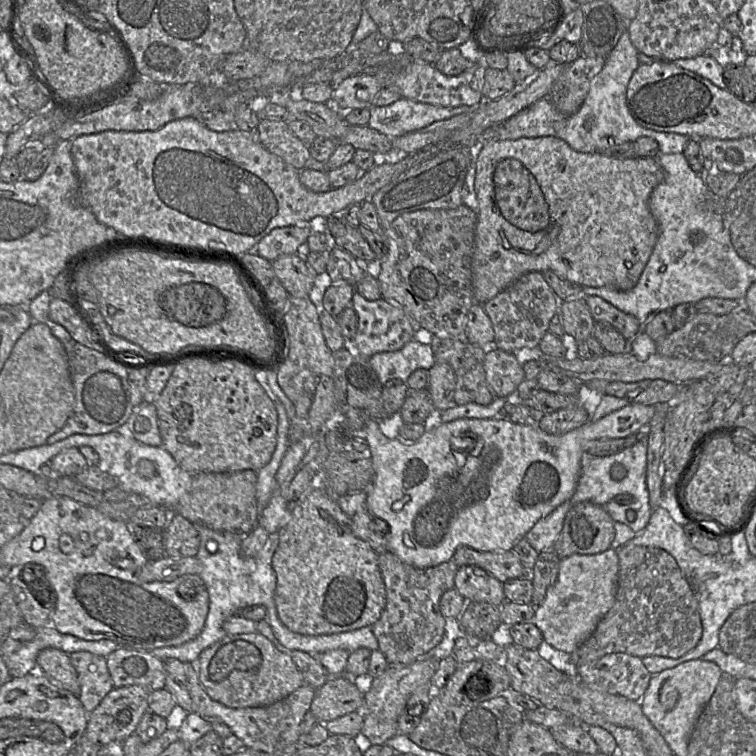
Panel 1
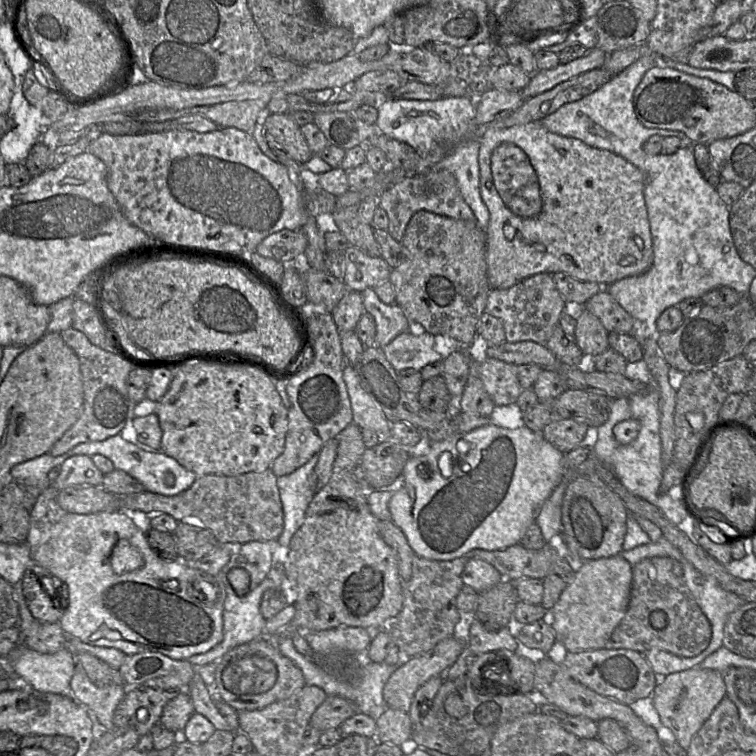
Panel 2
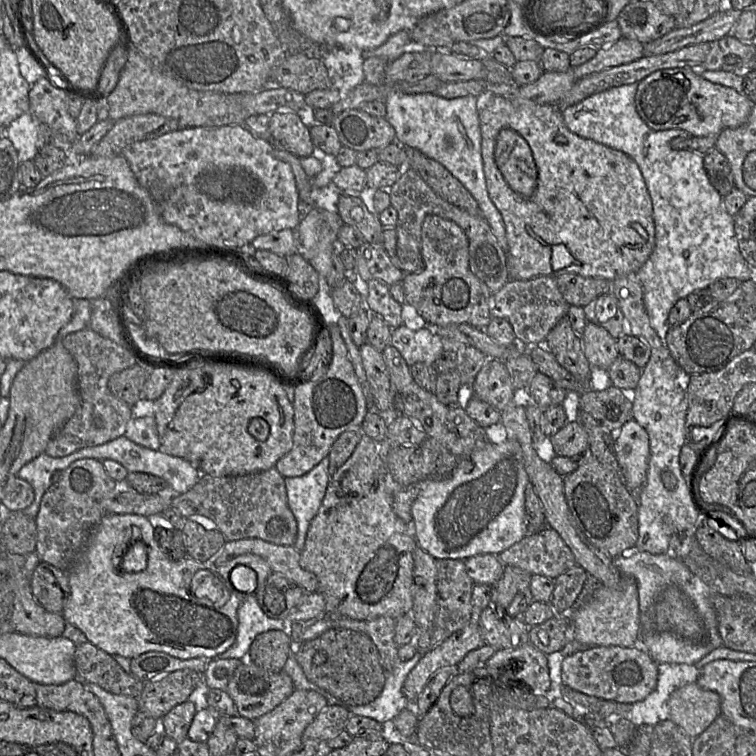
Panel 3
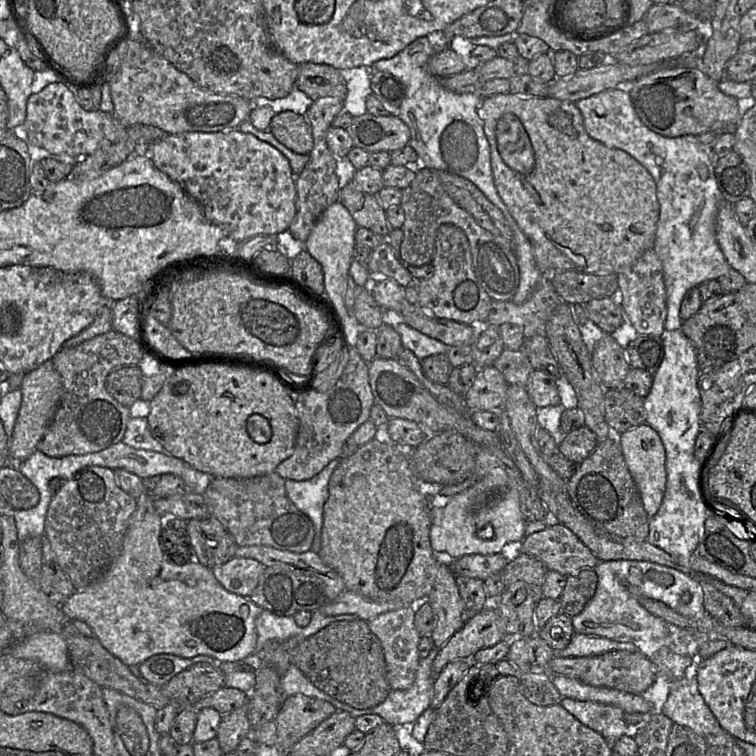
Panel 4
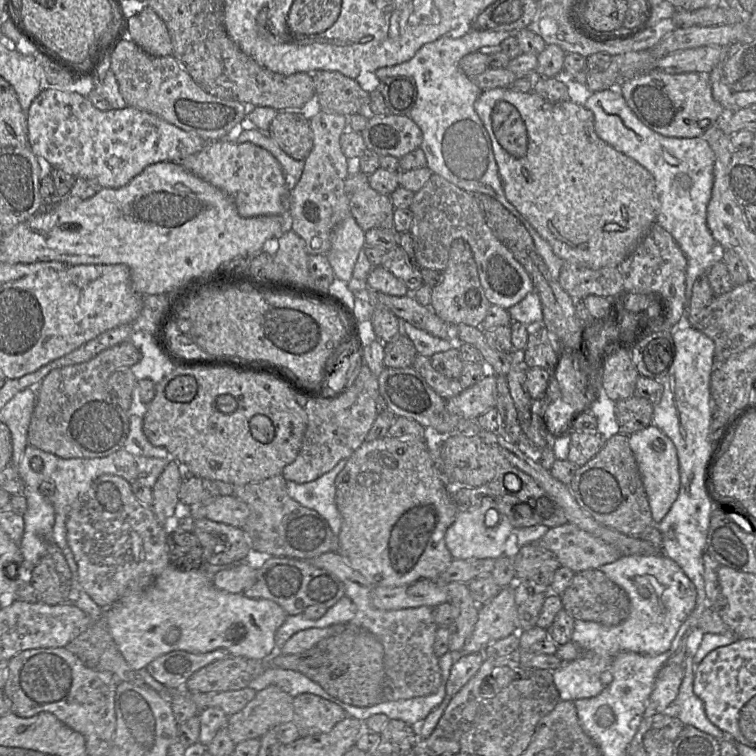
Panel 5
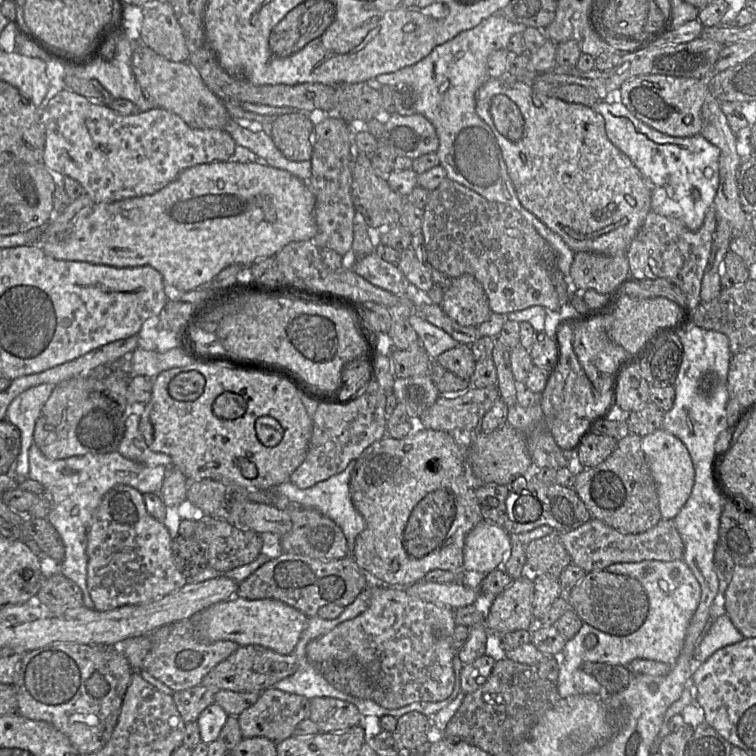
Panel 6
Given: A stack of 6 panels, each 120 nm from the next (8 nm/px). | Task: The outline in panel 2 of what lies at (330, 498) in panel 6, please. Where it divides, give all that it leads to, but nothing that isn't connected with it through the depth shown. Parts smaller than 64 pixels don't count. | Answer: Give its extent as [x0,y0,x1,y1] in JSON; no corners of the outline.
[276,453,318,550]

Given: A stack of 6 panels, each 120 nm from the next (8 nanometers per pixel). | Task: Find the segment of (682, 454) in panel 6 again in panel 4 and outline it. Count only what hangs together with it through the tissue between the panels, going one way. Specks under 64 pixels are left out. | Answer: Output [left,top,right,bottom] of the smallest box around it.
[619,423,666,518]

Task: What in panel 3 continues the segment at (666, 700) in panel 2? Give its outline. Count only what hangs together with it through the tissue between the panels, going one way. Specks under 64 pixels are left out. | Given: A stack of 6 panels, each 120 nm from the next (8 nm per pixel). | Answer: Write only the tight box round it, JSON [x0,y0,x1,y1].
[668,682,721,739]

